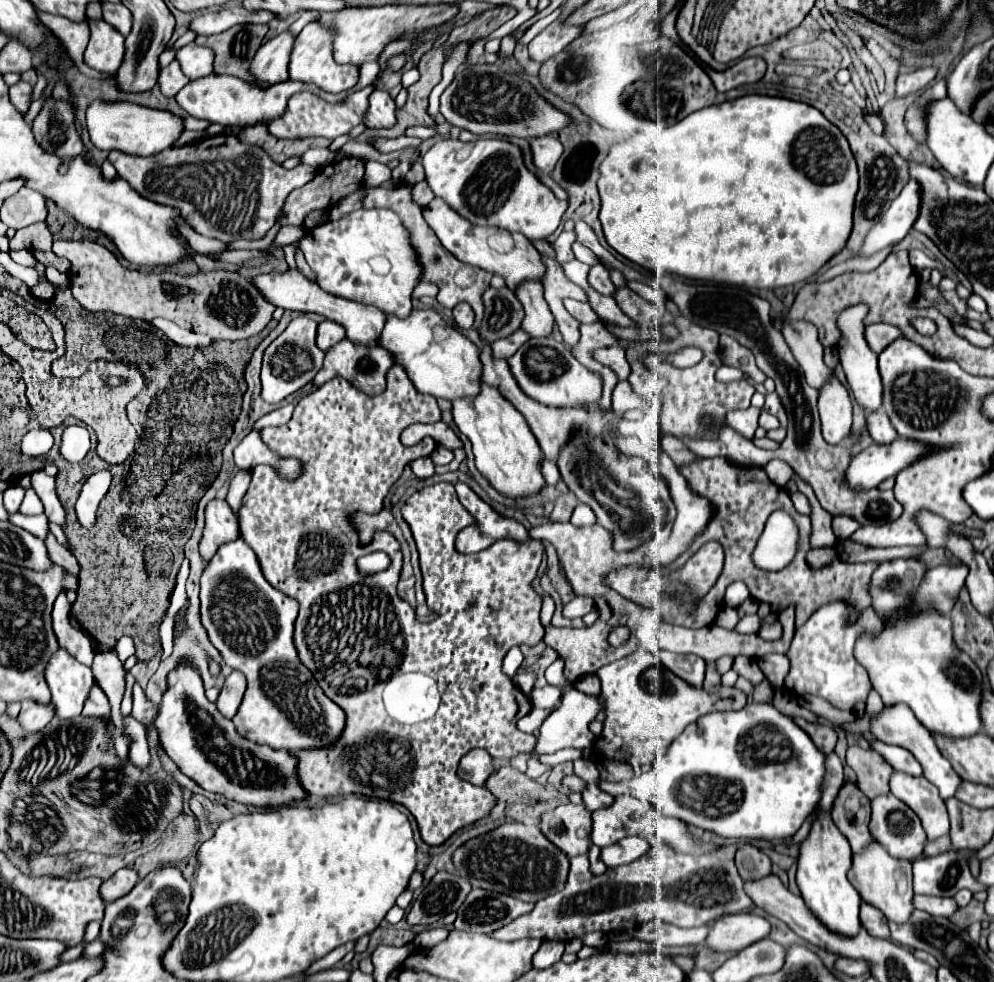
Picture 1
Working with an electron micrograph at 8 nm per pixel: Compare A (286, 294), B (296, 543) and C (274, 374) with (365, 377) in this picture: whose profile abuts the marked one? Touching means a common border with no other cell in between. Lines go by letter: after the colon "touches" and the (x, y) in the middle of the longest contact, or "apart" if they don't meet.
A: touches (360, 343)
B: touches (356, 386)
C: touches (321, 367)

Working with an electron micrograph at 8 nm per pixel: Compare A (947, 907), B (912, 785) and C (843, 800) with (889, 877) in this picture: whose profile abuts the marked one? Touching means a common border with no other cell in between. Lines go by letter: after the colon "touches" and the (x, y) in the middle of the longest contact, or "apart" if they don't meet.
A: touches (912, 902)
B: apart
C: touches (863, 847)

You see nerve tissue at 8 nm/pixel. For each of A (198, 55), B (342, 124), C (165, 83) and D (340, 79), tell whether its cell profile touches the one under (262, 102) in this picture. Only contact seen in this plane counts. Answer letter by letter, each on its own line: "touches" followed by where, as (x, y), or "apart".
A: touches (202, 76)
B: touches (320, 97)
C: touches (182, 88)
D: touches (328, 90)

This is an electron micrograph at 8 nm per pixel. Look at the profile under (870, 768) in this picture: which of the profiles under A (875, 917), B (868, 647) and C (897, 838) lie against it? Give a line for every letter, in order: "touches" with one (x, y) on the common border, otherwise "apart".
A: apart
B: apart
C: touches (881, 795)

